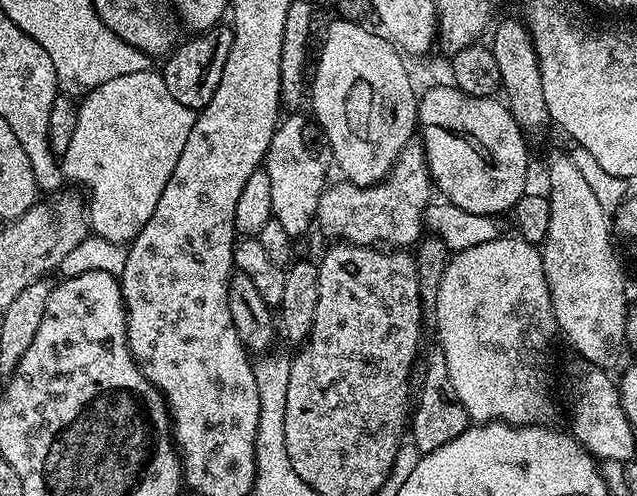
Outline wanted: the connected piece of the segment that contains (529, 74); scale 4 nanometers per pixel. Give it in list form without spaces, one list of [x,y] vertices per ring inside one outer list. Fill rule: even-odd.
[[[521,19],[502,20],[494,32],[492,47],[496,54],[496,62],[500,65],[500,78],[505,103],[523,132],[533,136],[551,127],[552,121],[548,114],[548,102],[544,102],[544,82],[540,78],[540,62],[530,37],[530,30]]]

